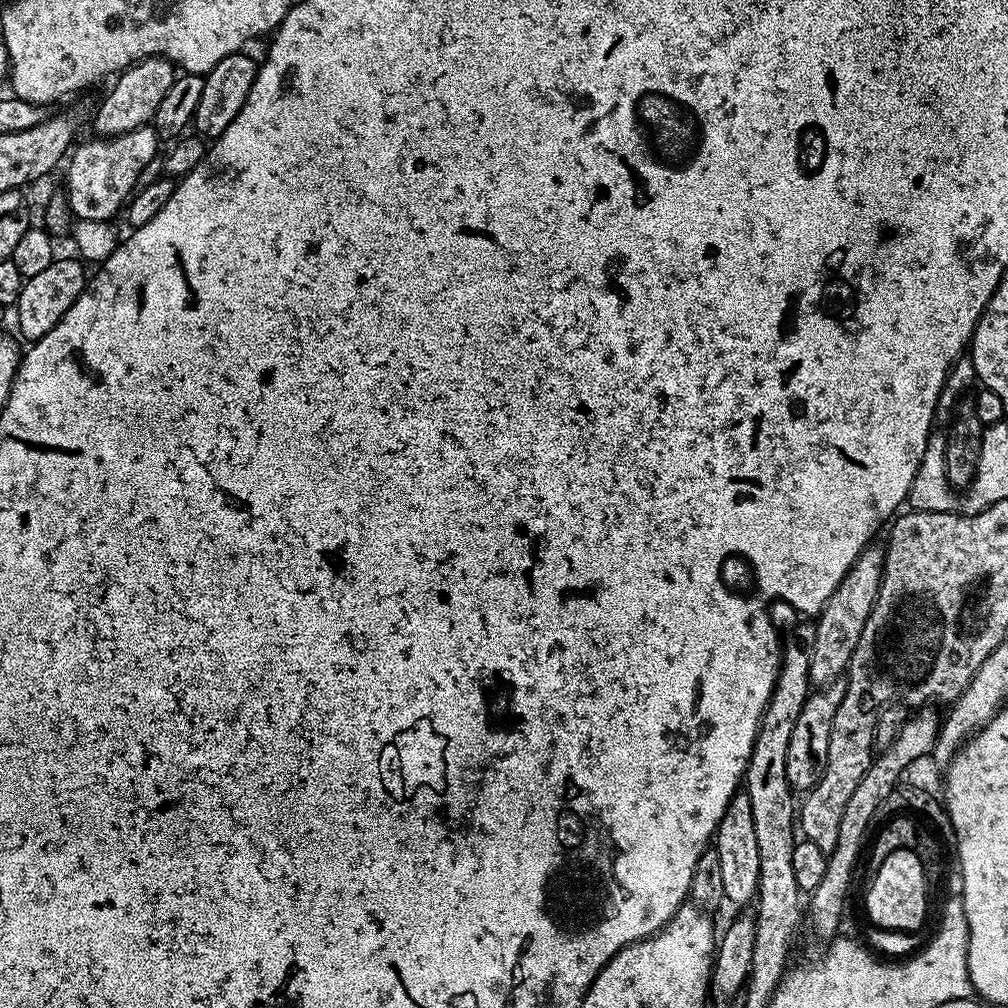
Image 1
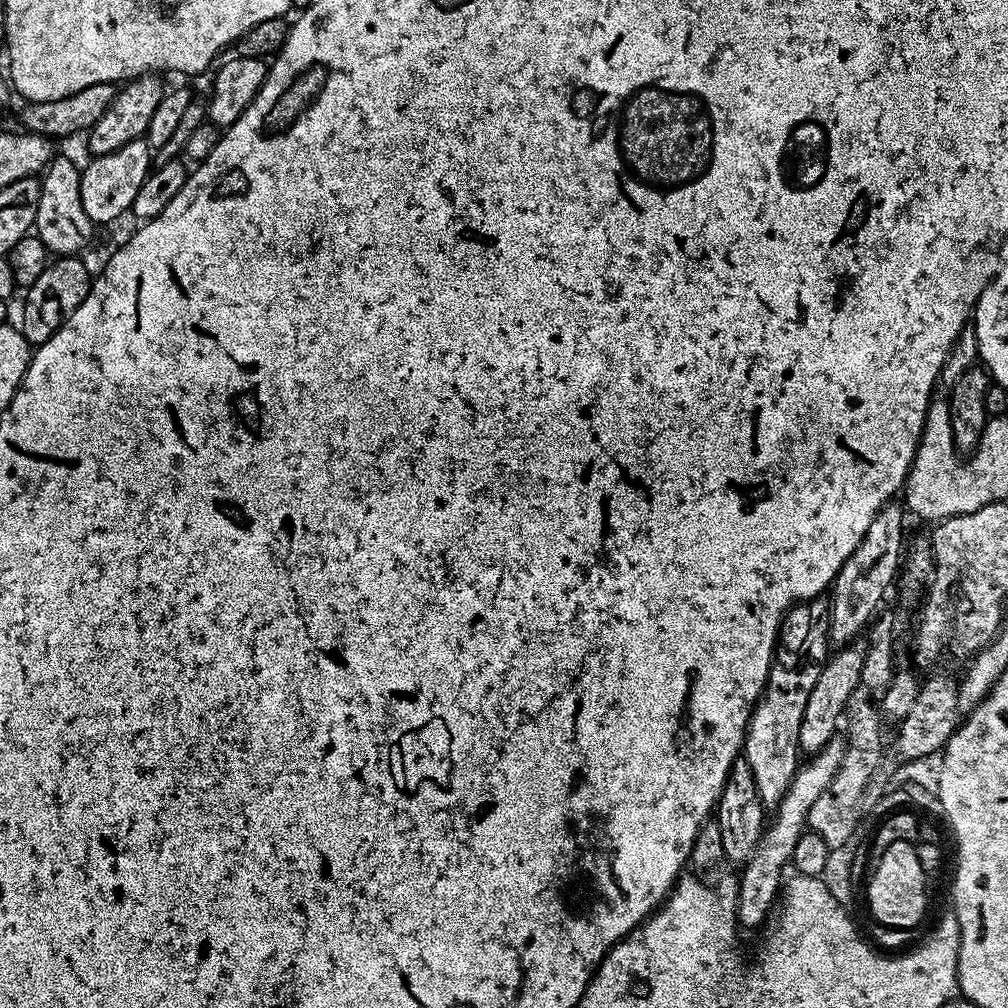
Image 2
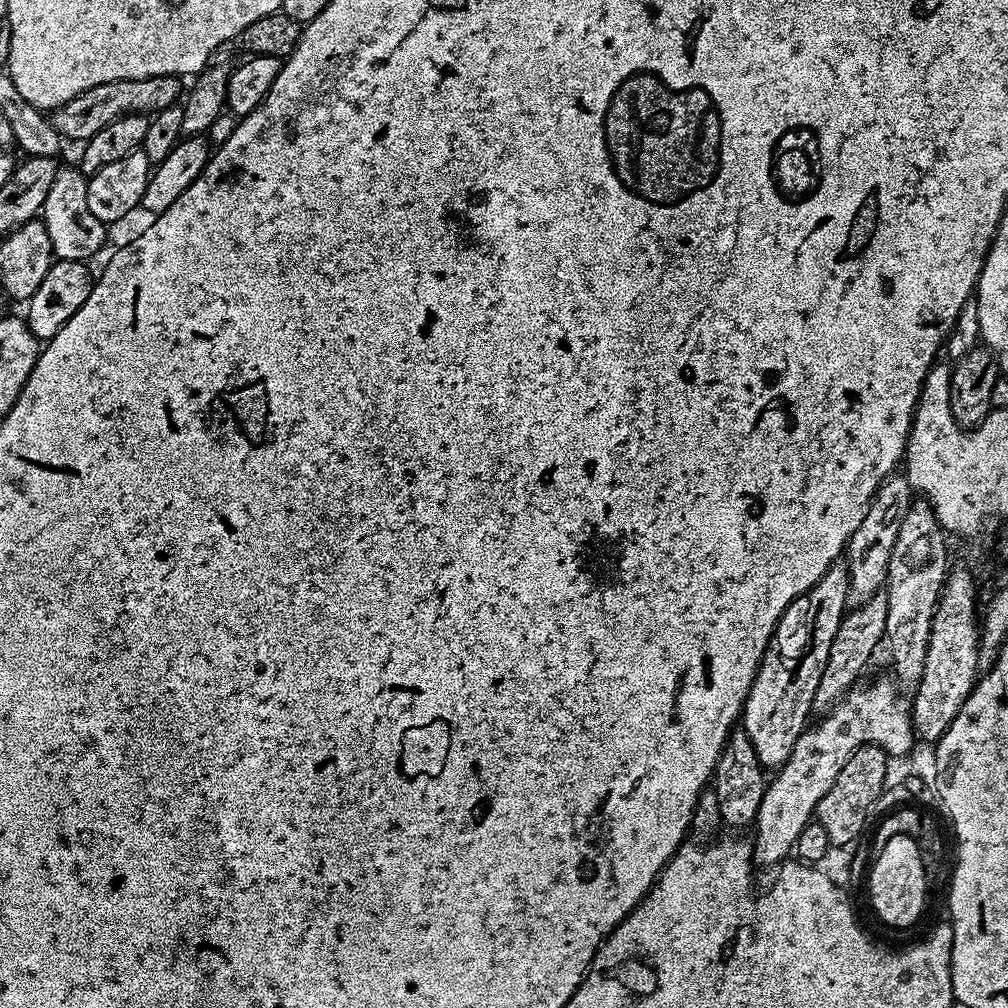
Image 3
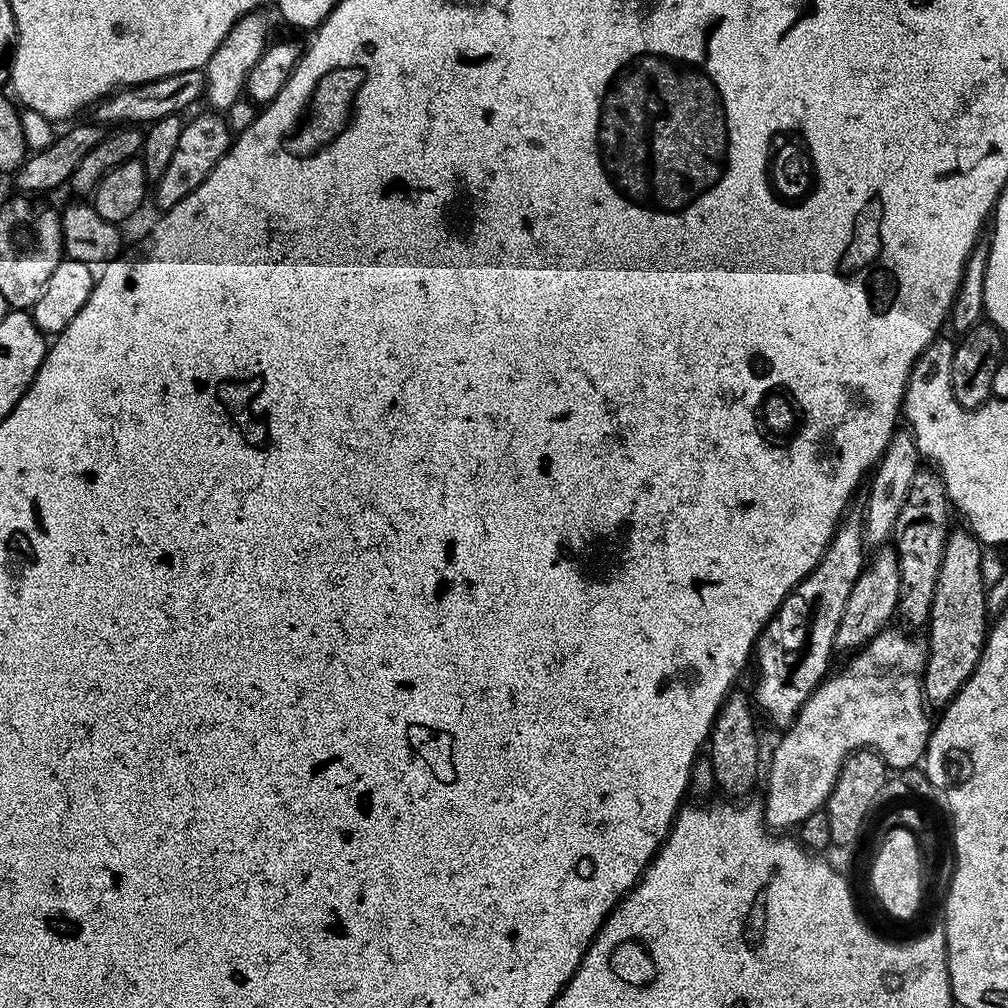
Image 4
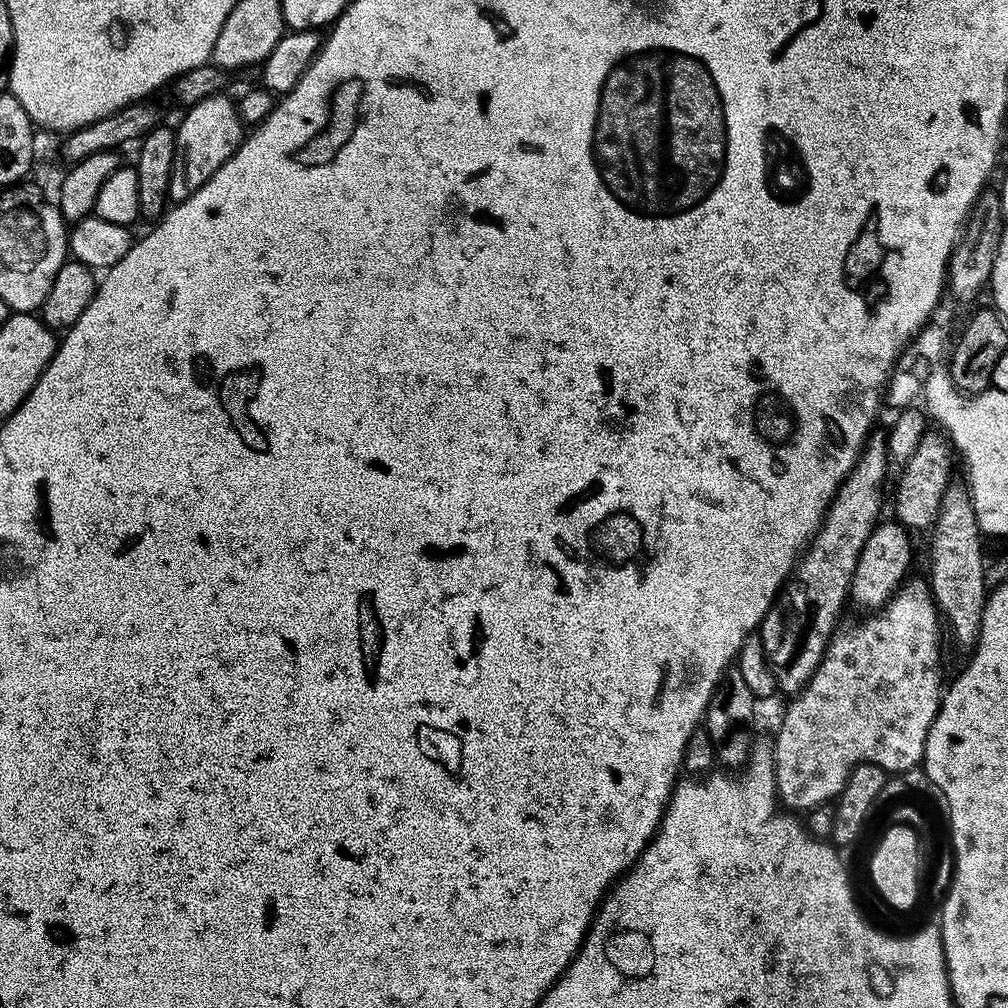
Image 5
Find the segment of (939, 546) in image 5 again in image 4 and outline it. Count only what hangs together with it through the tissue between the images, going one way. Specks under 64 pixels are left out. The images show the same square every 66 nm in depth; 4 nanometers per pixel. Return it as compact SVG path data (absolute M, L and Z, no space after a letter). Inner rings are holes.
M949 531L926 625L928 661L924 663L924 698L936 710L948 705L970 674L974 674L988 636L990 615L985 596L984 556L980 551L982 545L971 532Z

